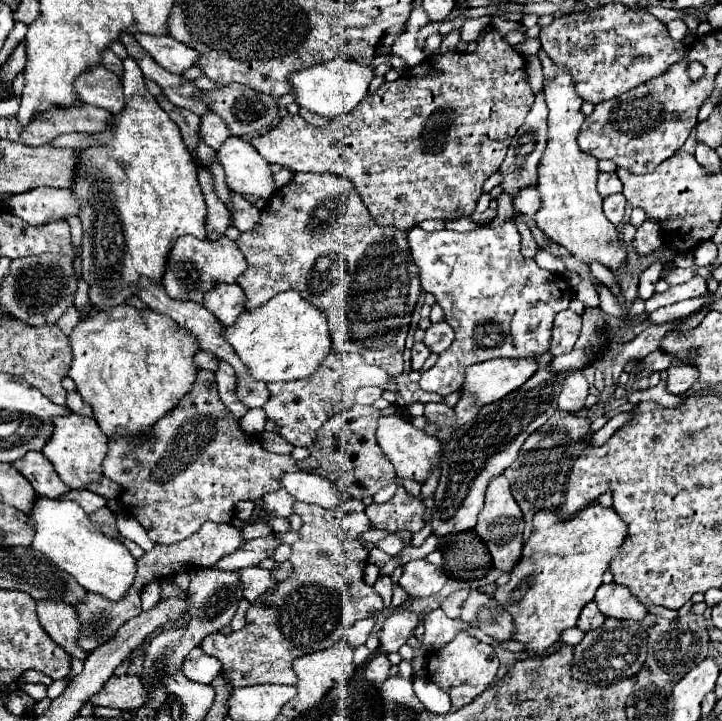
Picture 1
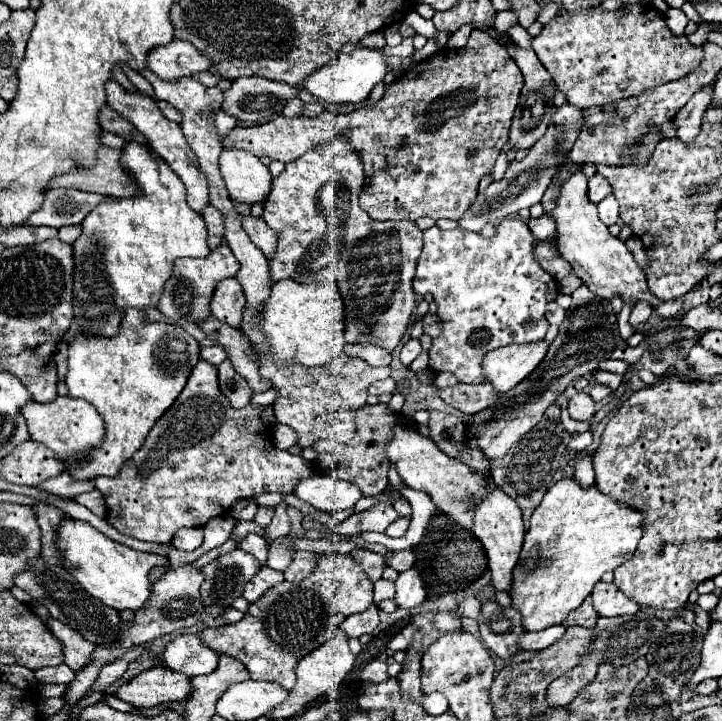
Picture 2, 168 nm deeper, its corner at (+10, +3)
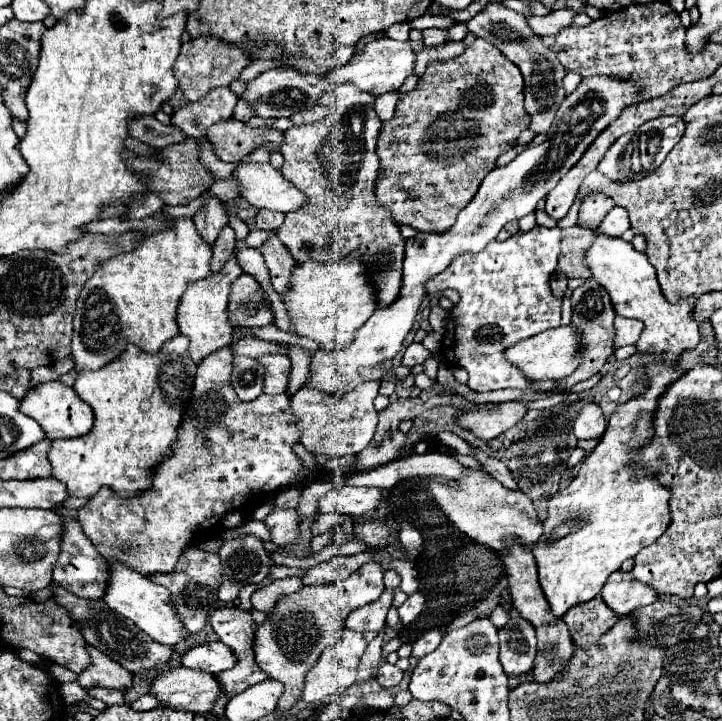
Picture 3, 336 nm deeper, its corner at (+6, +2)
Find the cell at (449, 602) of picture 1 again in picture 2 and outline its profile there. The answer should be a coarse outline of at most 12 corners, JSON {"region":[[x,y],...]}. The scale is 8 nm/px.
{"region":[[476,597],[460,603],[462,617],[480,619],[482,603]]}

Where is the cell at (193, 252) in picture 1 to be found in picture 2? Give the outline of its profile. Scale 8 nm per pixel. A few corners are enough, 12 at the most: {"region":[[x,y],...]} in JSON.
{"region":[[228,245],[178,259],[158,309],[172,321],[210,317],[216,285],[240,263]]}

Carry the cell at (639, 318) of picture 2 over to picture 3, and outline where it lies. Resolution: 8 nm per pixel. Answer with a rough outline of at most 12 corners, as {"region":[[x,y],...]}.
{"region":[[616,316],[616,348],[636,344],[642,322]]}

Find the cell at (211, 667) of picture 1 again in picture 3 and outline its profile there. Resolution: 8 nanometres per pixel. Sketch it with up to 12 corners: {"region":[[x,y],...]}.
{"region":[[220,642],[190,648],[180,656],[186,668],[218,674],[236,664]]}

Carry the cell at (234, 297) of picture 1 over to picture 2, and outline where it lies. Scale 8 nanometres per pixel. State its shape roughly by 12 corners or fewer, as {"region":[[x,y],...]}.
{"region":[[236,279],[218,283],[210,307],[218,321],[240,327],[246,299]]}

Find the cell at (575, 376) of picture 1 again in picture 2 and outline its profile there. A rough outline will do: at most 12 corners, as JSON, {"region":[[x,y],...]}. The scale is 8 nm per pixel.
{"region":[[580,391],[570,399],[568,413],[576,421],[590,421],[596,403]]}

